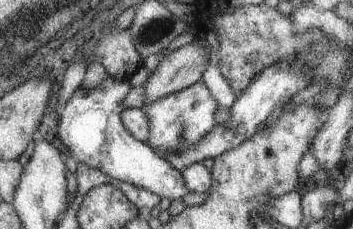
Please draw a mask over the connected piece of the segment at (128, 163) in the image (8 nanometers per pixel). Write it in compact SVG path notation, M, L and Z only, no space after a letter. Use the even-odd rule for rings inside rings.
M109 76L89 91L80 86L65 107L59 109L59 138L77 162L100 170L115 180L141 187L161 198L181 201L191 193L191 189L185 185L182 168L171 165L167 159L157 155L147 143L135 140L121 121L121 113L126 109L123 101L130 89L128 81Z

